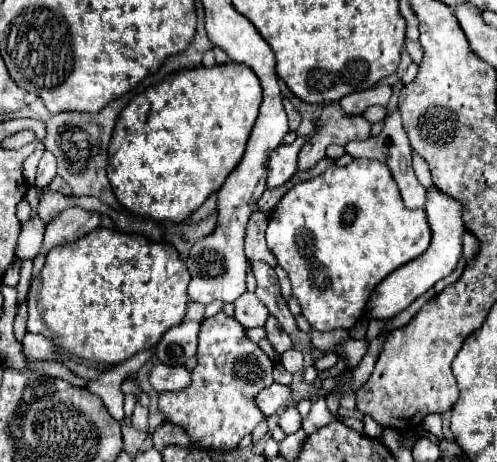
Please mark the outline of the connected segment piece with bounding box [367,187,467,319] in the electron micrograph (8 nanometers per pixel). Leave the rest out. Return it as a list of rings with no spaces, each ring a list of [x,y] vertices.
[[[429,187],[425,211],[427,211],[427,219],[429,219],[429,225],[433,231],[431,245],[427,247],[427,251],[421,257],[417,257],[411,263],[403,265],[401,269],[393,271],[387,279],[383,279],[377,285],[377,289],[371,295],[371,301],[367,305],[369,317],[375,317],[375,319],[395,317],[397,313],[407,309],[417,297],[421,297],[427,289],[431,289],[439,279],[451,275],[453,269],[457,267],[457,263],[463,255],[463,235],[467,233],[467,227],[463,225],[463,205],[455,197],[439,191],[437,187]]]

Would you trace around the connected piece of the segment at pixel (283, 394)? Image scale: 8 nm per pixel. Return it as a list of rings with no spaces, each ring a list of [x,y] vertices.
[[[273,383],[271,387],[263,389],[263,393],[259,393],[259,397],[255,401],[257,401],[259,409],[269,417],[279,411],[285,411],[291,405],[291,397],[293,397],[293,391],[289,385]]]

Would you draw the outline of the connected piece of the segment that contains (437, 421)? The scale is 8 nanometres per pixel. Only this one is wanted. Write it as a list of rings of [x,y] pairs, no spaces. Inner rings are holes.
[[[431,413],[431,415],[427,415],[425,419],[423,419],[423,423],[421,423],[425,429],[429,429],[433,435],[441,435],[441,415],[439,413]]]

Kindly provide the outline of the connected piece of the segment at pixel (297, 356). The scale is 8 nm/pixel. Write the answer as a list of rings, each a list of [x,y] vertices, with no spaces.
[[[289,349],[281,355],[281,363],[283,367],[289,371],[289,373],[299,373],[305,369],[305,361],[303,361],[303,355],[299,349]]]

